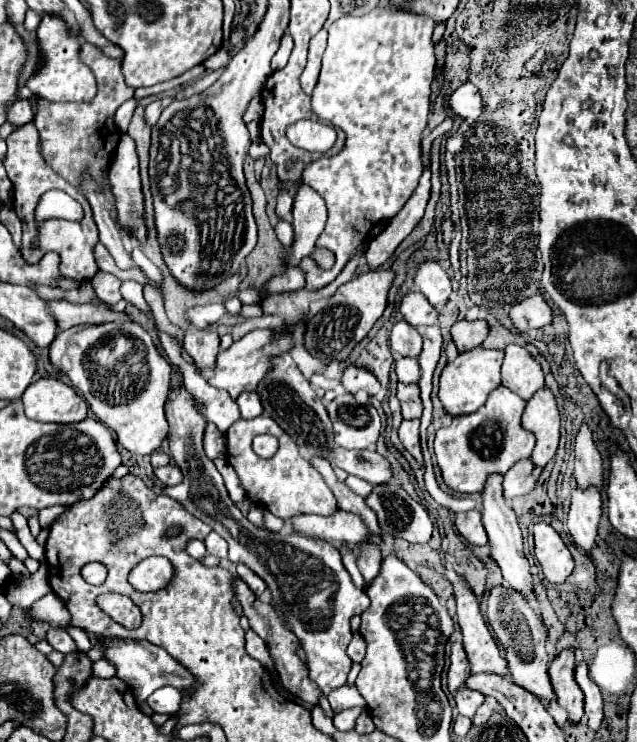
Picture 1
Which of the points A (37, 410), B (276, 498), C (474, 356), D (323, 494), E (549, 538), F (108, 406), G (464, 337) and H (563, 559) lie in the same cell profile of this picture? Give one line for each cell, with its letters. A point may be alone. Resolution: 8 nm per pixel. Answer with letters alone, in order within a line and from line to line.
A
B D
C
E H
F
G

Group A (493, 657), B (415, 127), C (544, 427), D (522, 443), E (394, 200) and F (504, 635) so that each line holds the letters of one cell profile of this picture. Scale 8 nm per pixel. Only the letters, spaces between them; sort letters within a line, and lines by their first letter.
A
B E
C
D
F

